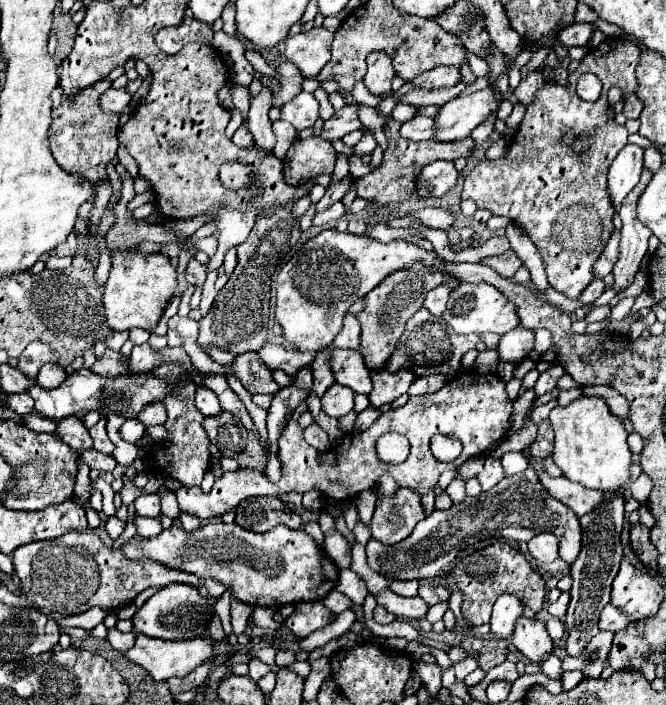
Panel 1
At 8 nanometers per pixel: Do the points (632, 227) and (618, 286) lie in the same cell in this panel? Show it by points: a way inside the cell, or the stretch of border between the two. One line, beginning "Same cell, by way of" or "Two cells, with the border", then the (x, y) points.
Same cell, by way of (630, 257)

